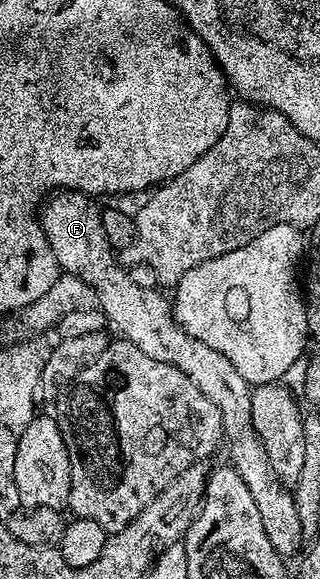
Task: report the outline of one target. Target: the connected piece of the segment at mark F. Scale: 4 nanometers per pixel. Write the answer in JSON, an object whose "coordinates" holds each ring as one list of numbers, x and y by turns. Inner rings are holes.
{"coordinates":[[62,189,54,192,40,206,39,220,45,232,48,252,55,255,58,266,64,272,74,273,97,292,97,304,101,312,104,313,106,322,110,326,114,325,121,332,118,334,124,340,135,343,135,347,139,347,139,351,151,355,151,359,159,359,163,363,173,365,179,371,183,371,203,391,203,395,207,395,207,399,211,399,211,403,215,403,215,407,219,407,223,418,224,436,231,444,237,445,233,449,232,466,243,479,243,483,247,483,247,491,251,491,251,499,255,499,255,507,259,507,259,515,263,519,263,529,267,531,271,545,275,547,277,553,281,554,282,558,289,559,289,556,303,543,299,511,293,501,293,493,275,483,271,476,267,451,263,447,261,436,255,431,251,419,251,386,249,382,243,379,243,375,239,375,239,371,235,371,235,367,226,357,219,355,219,351,207,347,205,343,199,343,194,337,188,337,177,326,177,322,173,320,171,301,168,296,164,297,161,291,140,289,135,287,135,283,131,283,128,272,124,268,121,270,117,266,116,259,113,258,116,257,115,251,107,243,107,235,103,235,101,209,98,206,93,206,93,200,94,198,90,194,83,193,80,189]]}

